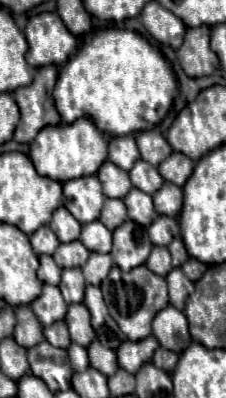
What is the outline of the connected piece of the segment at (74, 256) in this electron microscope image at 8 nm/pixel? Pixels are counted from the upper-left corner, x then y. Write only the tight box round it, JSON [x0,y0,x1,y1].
[54,240,90,268]

